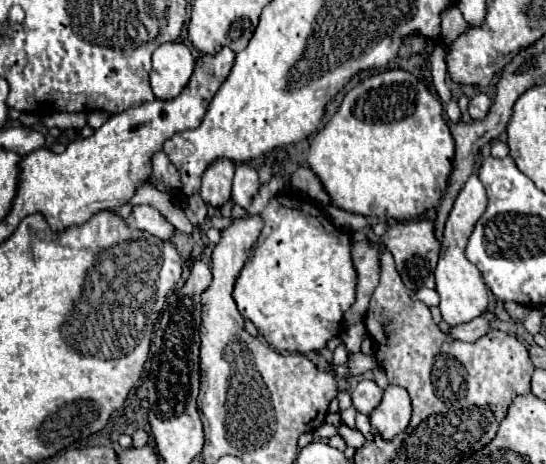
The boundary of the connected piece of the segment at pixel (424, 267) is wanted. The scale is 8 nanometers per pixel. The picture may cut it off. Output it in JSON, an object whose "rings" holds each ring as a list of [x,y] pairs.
{"rings":[[[416,220],[416,222],[394,222],[388,226],[388,232],[382,236],[382,242],[386,246],[388,252],[392,252],[394,260],[396,260],[396,268],[402,274],[404,282],[408,288],[422,288],[424,286],[424,278],[428,278],[432,274],[434,278],[434,270],[438,264],[438,254],[440,254],[440,242],[434,234],[434,222],[432,220]]]}

